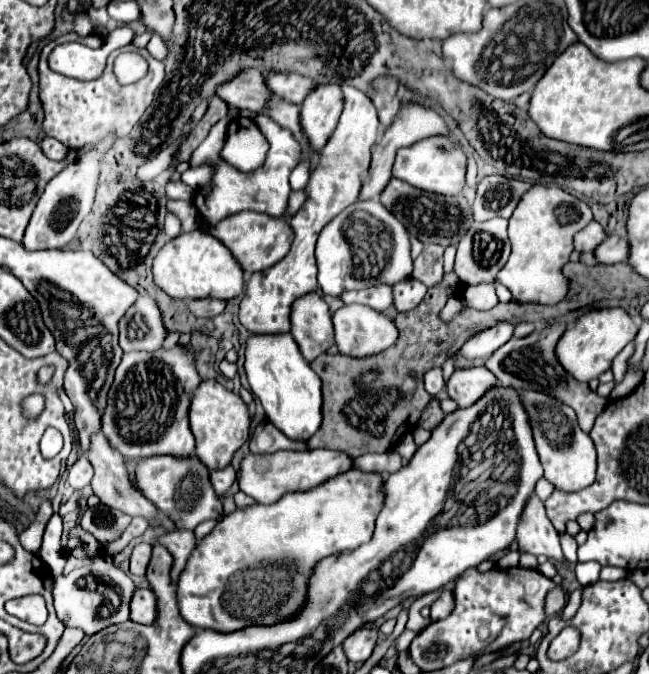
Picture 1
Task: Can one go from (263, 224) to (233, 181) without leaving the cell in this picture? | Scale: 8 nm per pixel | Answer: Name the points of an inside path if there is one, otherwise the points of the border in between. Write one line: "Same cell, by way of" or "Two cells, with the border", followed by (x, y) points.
Two cells, with the border (209, 233), (209, 229), (213, 225), (225, 220), (228, 216), (238, 214), (238, 212), (252, 211), (269, 214), (273, 217), (283, 217)

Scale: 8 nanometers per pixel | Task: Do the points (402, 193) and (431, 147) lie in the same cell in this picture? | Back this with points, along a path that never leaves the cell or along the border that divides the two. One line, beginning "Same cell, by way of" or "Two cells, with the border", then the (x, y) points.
Two cells, with the border (393, 177), (426, 192), (435, 192), (444, 196), (464, 194)

